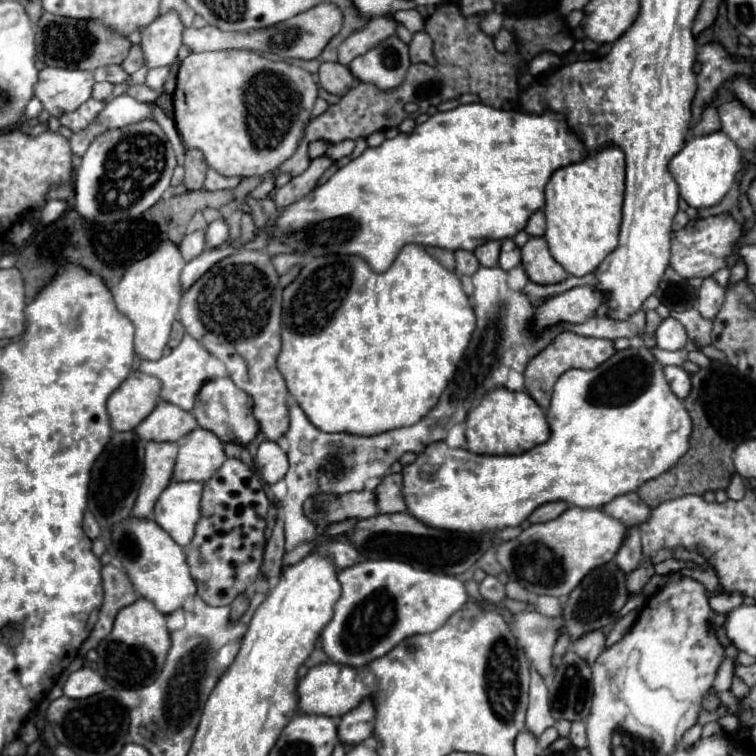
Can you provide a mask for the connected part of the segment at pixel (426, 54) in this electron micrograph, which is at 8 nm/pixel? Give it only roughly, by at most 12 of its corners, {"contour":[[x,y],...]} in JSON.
{"contour":[[415,32],[409,42],[413,64],[433,64],[433,40]]}

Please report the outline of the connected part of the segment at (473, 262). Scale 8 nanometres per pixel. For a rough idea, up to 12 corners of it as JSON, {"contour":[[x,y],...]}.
{"contour":[[467,250],[455,252],[455,272],[473,276],[479,268],[475,254]]}

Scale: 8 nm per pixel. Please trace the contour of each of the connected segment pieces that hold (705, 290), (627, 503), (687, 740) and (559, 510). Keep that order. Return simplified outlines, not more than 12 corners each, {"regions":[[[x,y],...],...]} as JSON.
{"regions":[[[705,278],[697,296],[699,314],[713,320],[725,288]],[[635,492],[613,498],[601,508],[625,526],[641,524],[651,508]],[[695,724],[685,732],[683,746],[691,748],[701,738],[701,726]],[[567,502],[543,504],[529,516],[531,524],[549,522],[569,508]]]}

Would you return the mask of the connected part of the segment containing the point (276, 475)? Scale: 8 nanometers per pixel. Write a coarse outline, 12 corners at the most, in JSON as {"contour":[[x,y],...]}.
{"contour":[[261,442],[255,464],[267,484],[289,470],[275,442]]}

